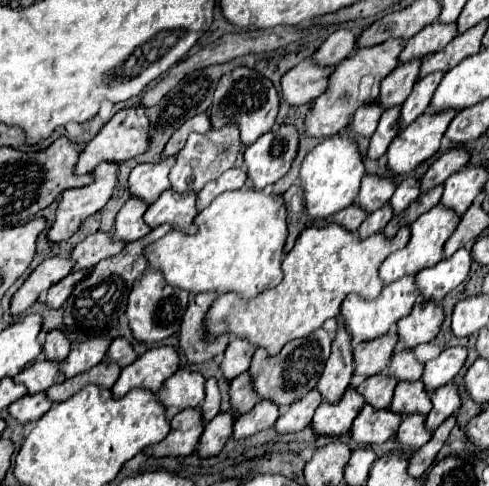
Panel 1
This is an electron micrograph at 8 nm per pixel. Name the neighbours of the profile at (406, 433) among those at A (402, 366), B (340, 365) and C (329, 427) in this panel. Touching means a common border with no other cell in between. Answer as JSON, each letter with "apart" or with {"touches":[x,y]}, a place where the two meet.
{"A":"apart","B":"apart","C":"apart"}

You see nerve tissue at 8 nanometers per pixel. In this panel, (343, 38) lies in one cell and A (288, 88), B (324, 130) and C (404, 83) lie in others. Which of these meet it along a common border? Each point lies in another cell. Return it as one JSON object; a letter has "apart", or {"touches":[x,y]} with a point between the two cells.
{"A":{"touches":[320,65]},"B":{"touches":[345,57]},"C":"apart"}

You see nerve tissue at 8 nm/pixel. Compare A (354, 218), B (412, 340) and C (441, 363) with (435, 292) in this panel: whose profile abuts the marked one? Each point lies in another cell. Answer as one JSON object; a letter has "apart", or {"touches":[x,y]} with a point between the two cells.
{"A":"apart","B":{"touches":[429,300]},"C":"apart"}

